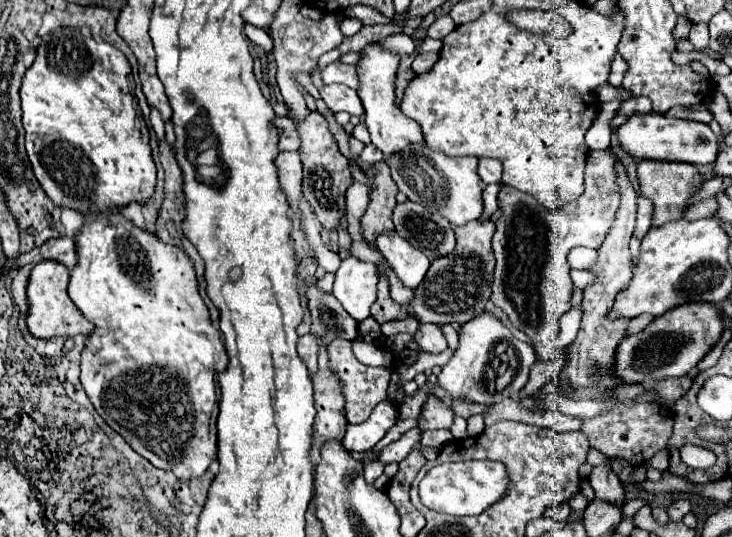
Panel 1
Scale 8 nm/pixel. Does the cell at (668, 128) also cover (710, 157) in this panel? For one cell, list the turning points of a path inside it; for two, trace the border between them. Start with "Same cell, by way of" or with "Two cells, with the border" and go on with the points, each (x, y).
Same cell, by way of (676, 146)

